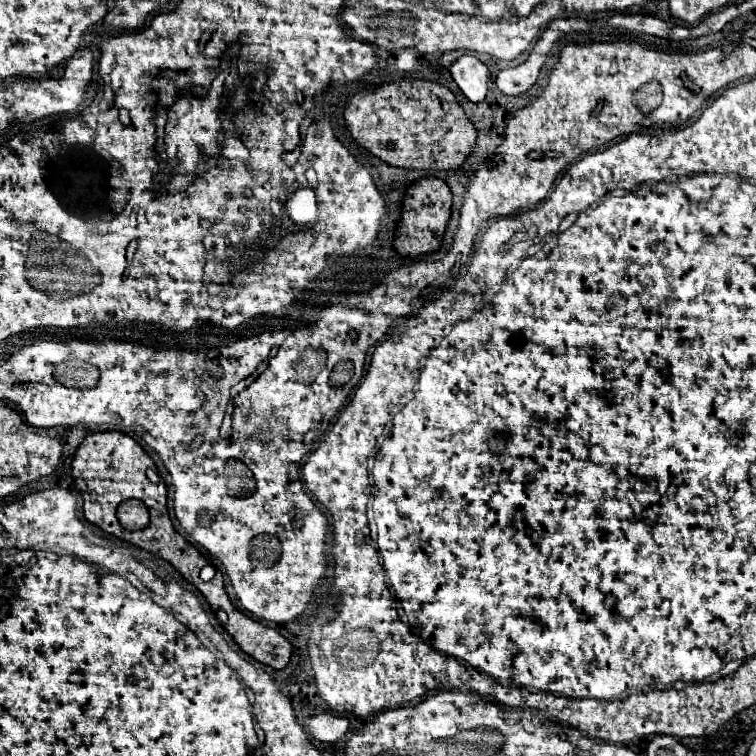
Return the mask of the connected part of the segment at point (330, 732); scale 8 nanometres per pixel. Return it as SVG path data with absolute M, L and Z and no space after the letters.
M319 714L309 718L303 726L305 732L311 734L319 742L337 742L349 732L349 718L335 714Z

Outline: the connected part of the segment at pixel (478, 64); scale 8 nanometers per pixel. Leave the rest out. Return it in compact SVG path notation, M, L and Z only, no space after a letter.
M461 56L451 66L451 76L471 102L483 102L489 92L489 68L475 56Z

